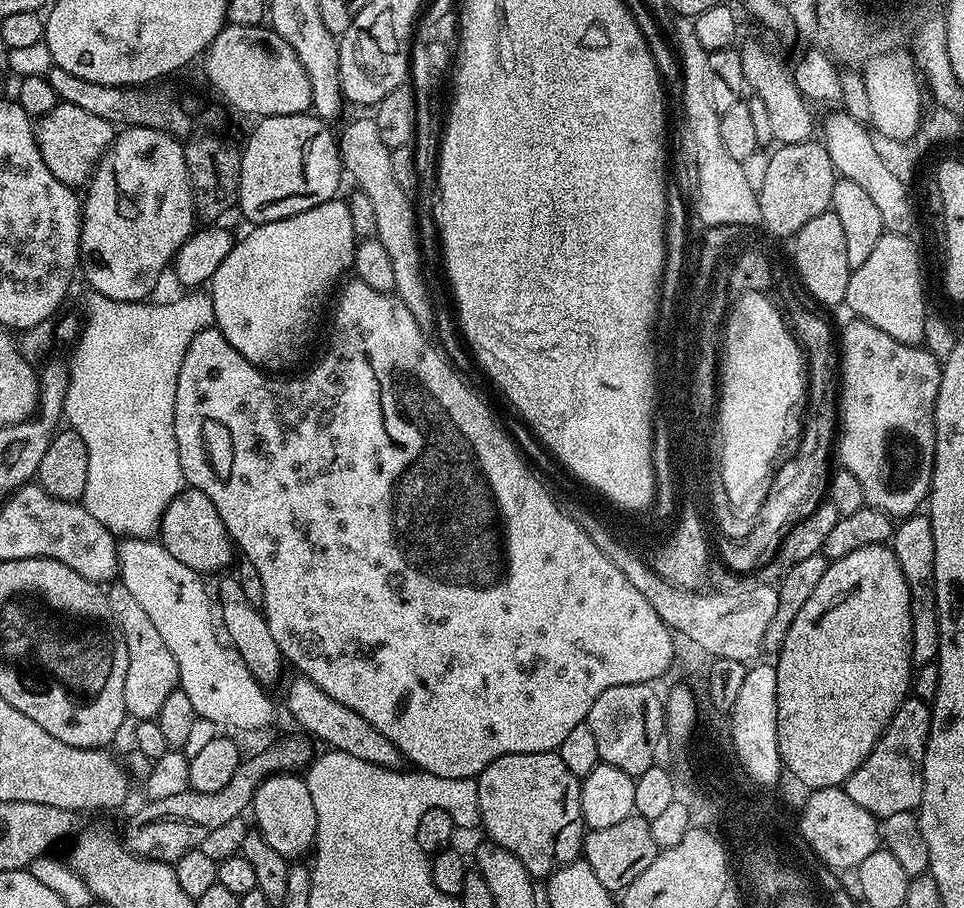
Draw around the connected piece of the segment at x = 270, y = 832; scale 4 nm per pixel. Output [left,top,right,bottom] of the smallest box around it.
[250,772,318,862]

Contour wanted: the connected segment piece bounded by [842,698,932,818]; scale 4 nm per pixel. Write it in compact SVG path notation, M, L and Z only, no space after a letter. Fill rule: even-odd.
M905 698L898 706L892 721L888 723L888 729L881 734L874 750L842 785L844 792L850 794L850 798L854 798L858 806L862 806L862 810L870 810L870 814L877 818L919 809L931 725L932 710L929 701Z

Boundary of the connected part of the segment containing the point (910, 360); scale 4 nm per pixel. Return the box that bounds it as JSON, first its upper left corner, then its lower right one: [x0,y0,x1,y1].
[834,320,942,518]

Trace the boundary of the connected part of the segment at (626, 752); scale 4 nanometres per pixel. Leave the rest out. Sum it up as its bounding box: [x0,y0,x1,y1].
[586,683,666,778]

